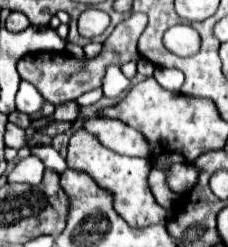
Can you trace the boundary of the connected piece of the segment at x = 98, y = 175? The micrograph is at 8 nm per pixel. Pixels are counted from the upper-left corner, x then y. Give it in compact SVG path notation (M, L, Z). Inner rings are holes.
M77 129L67 147L67 165L71 169L85 171L95 179L99 187L107 187L113 193L115 199L115 211L131 225L137 229L149 227L149 225L165 225L167 223L167 209L163 209L155 197L151 195L151 189L147 185L147 175L149 175L152 163L150 160L141 159L141 157L125 157L115 151L109 151L103 147L91 133L85 129Z

